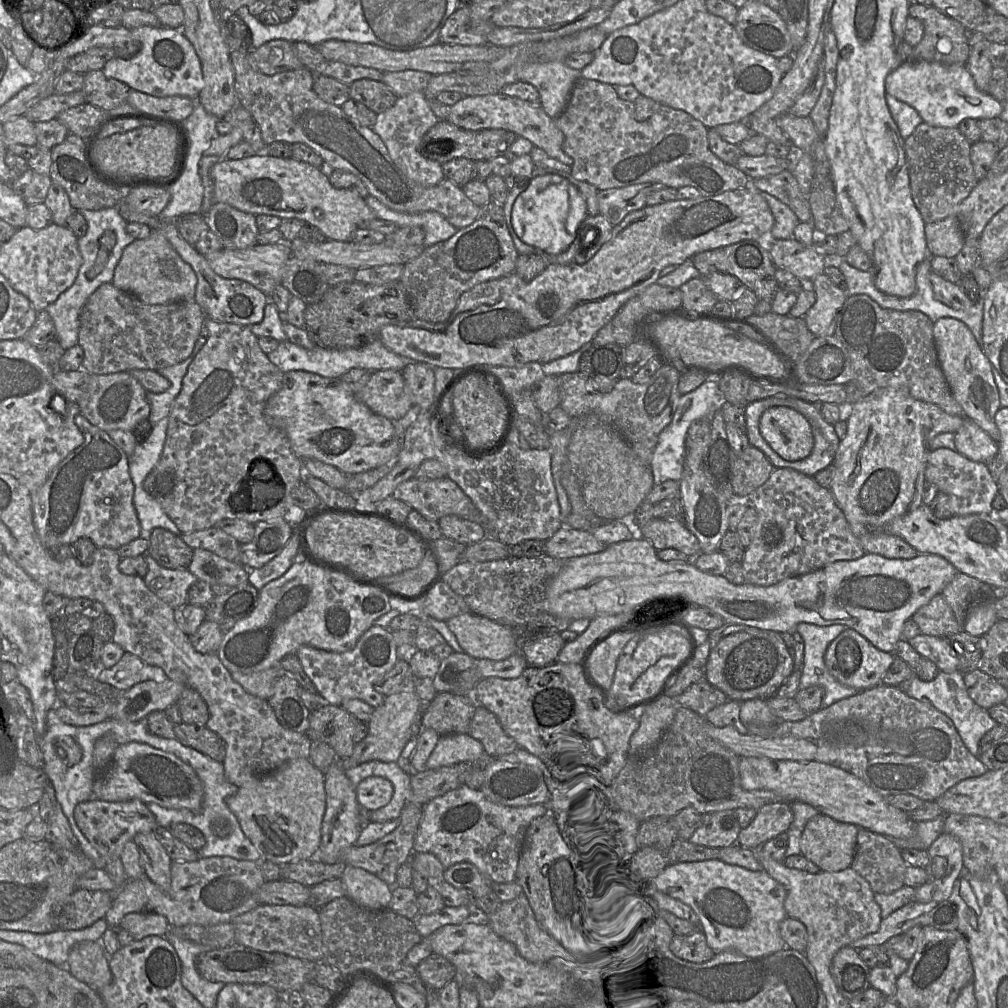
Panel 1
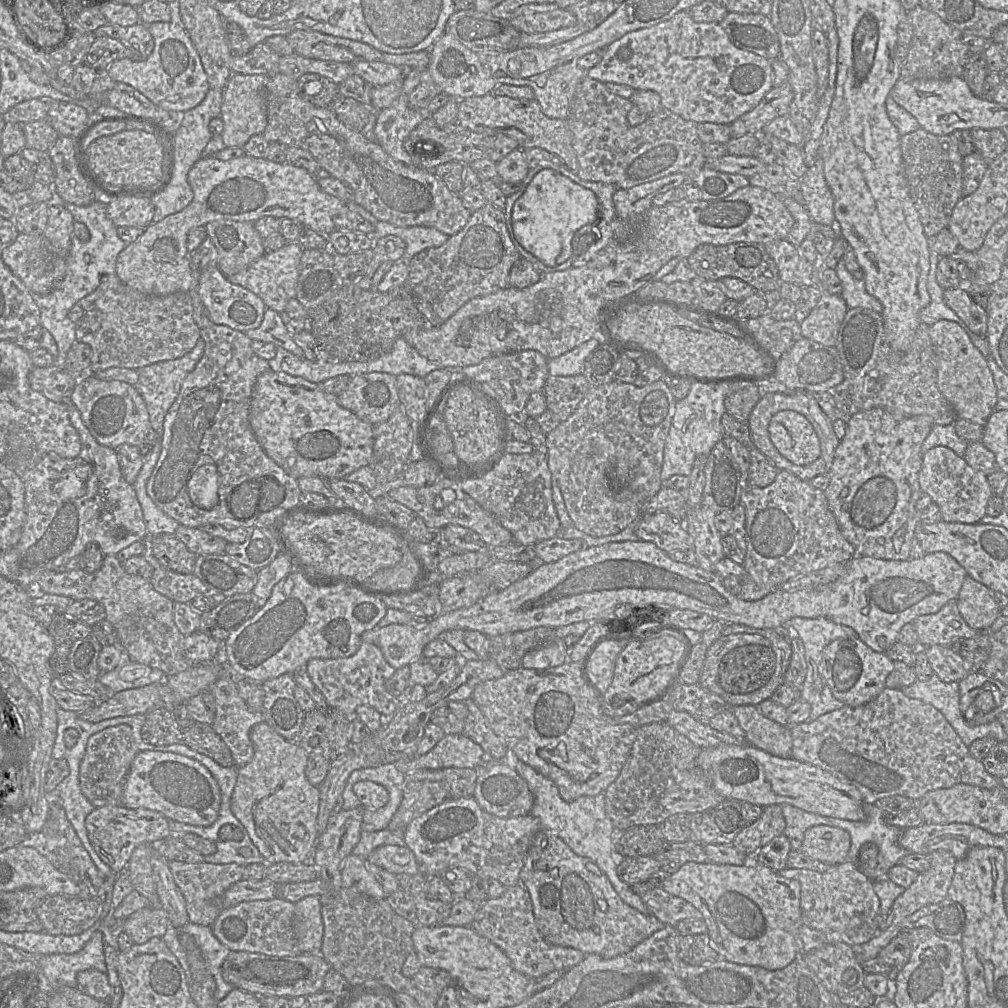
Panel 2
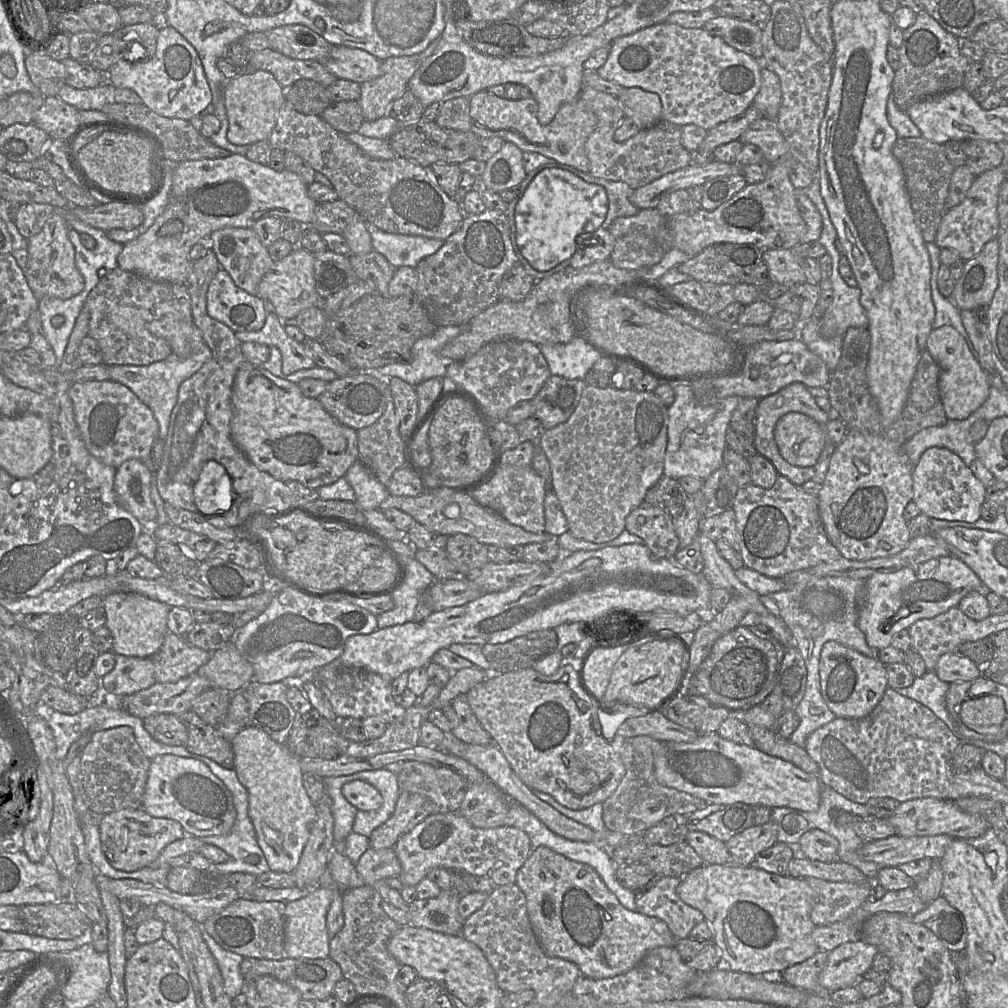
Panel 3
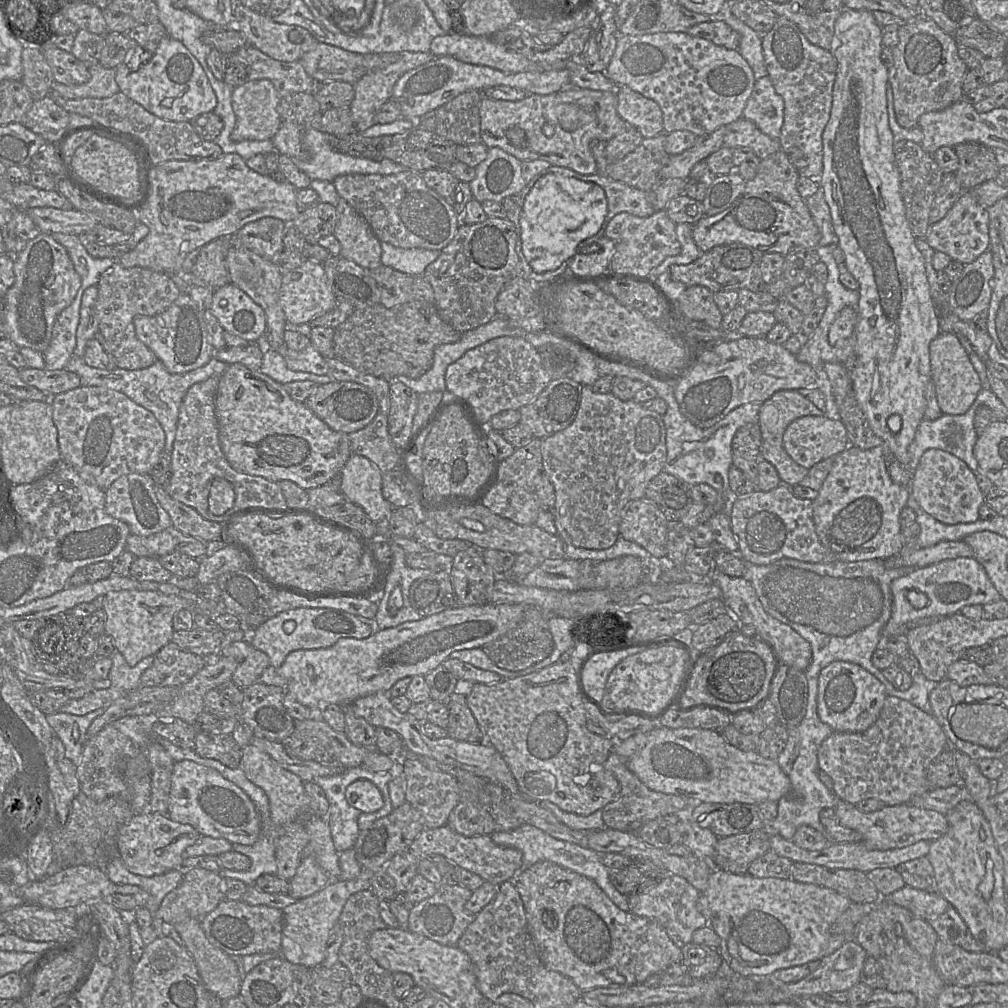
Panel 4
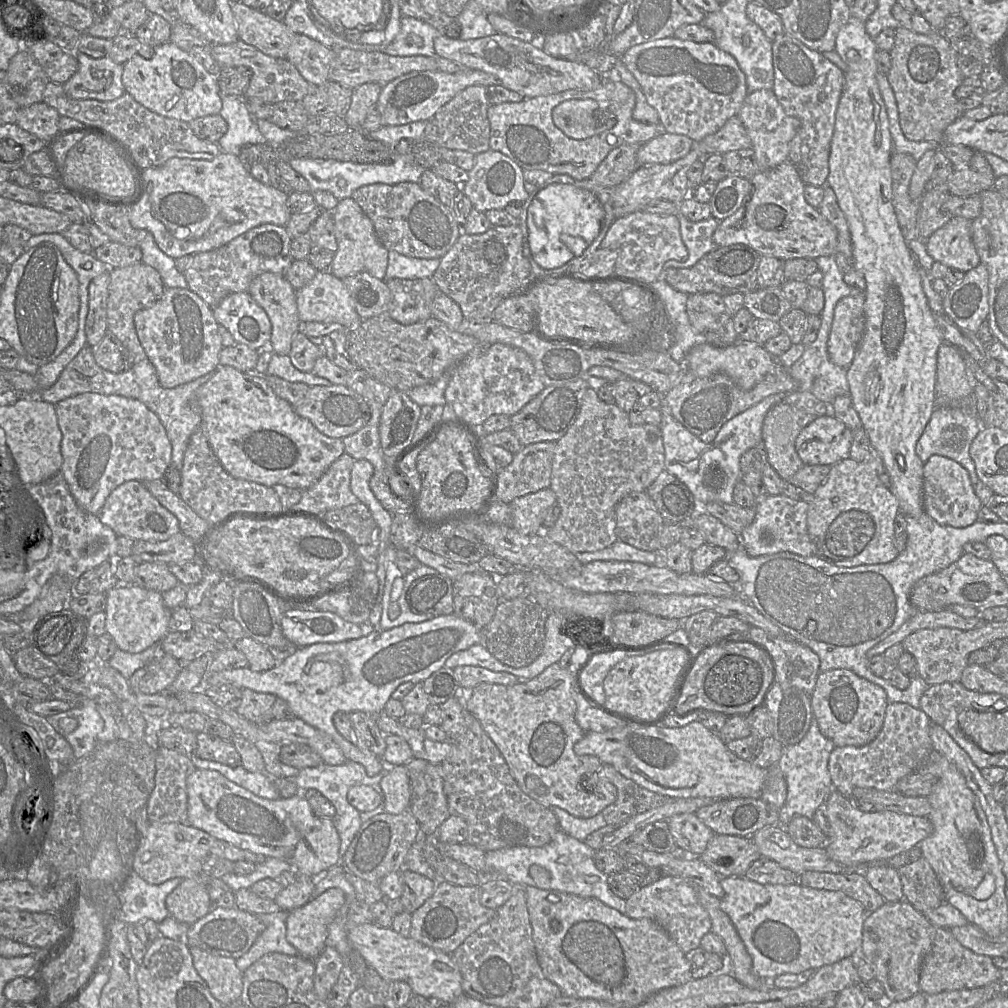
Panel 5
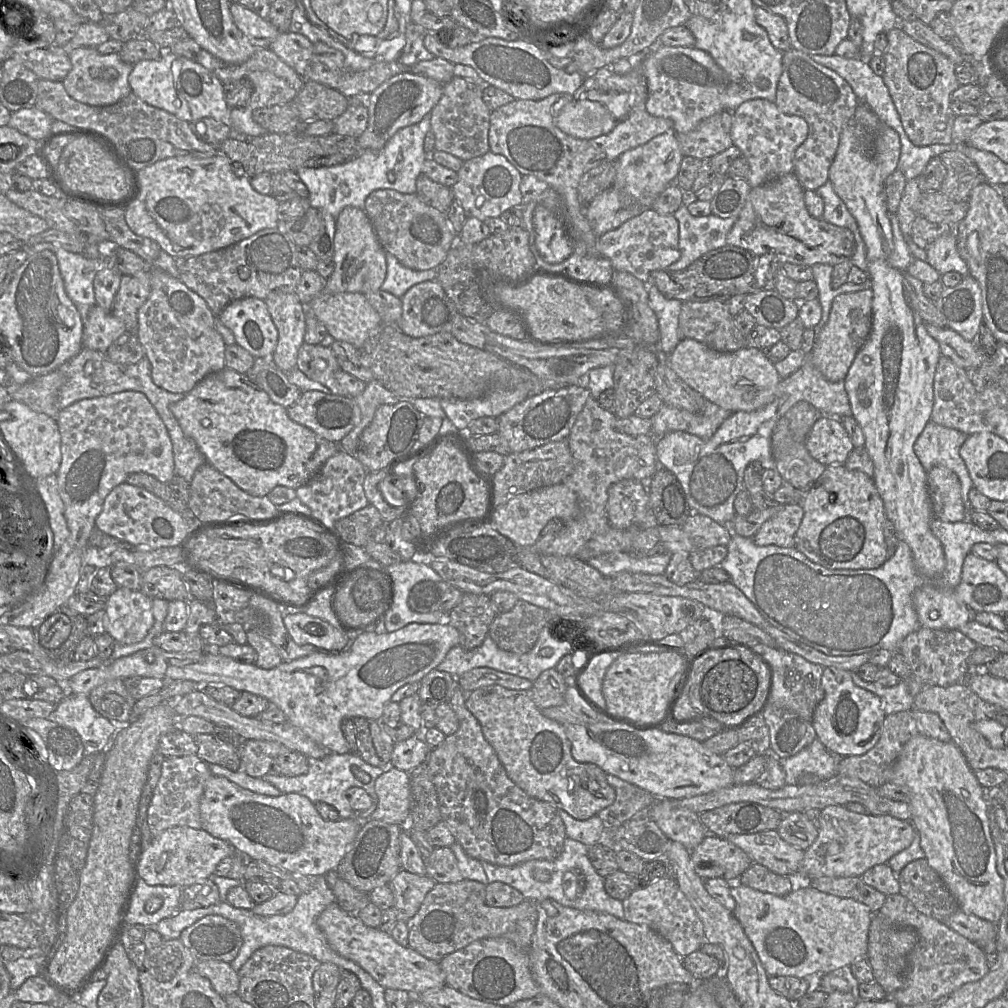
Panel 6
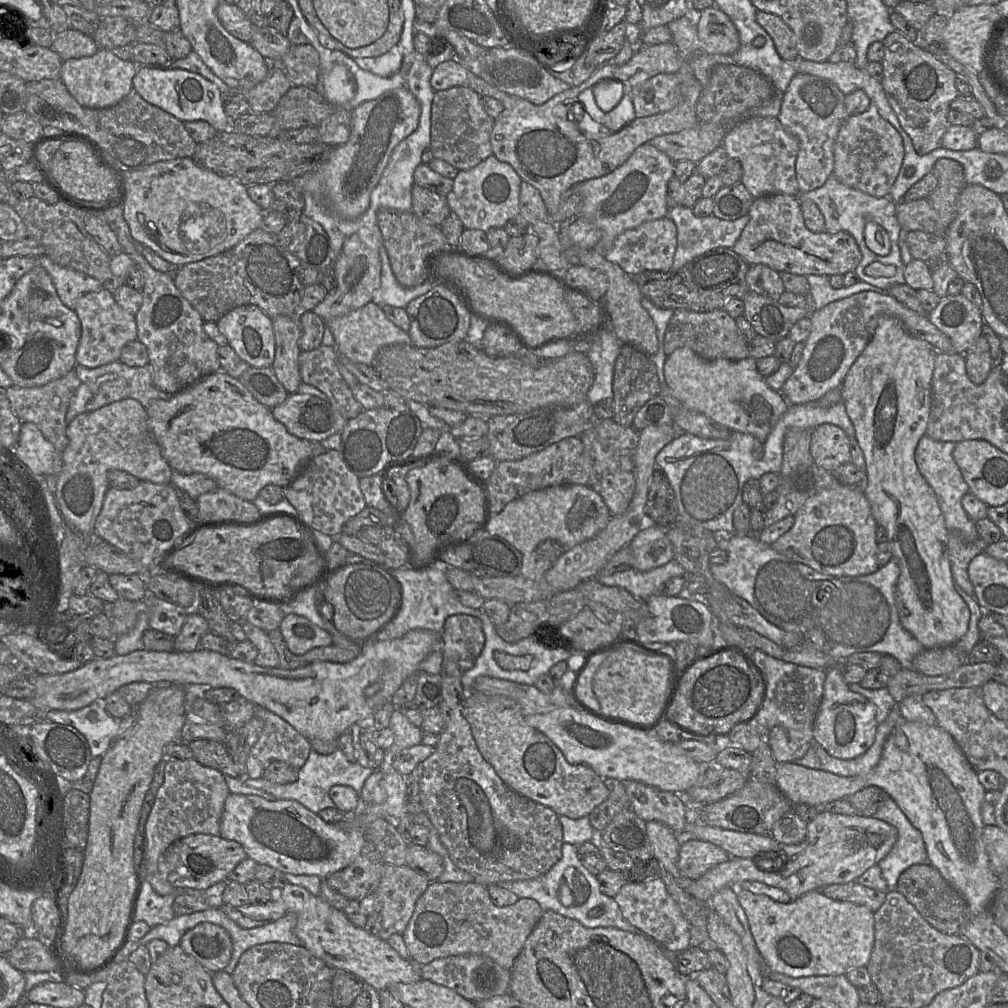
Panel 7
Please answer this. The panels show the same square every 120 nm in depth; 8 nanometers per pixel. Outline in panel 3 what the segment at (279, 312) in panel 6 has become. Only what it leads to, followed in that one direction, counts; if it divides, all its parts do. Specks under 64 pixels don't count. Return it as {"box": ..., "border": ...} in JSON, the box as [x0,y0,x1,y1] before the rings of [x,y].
{"box":[206,228,274,296],"border":[[[252,228],[219,229],[210,234],[206,243],[214,251],[220,268],[230,275],[235,285],[250,295],[257,296],[259,283],[270,270],[274,261],[269,255],[267,247],[262,244]]]}

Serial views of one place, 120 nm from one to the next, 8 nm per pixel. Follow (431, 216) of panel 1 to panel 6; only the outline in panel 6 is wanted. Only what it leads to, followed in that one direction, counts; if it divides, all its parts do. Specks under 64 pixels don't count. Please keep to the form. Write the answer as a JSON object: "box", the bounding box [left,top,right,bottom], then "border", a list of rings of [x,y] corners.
{"box":[381,252,438,298],"border":[[[386,252],[387,273],[381,286],[381,290],[402,298],[402,296],[414,285],[436,280],[438,269],[433,268],[424,271],[413,270],[403,266],[395,256]]]}

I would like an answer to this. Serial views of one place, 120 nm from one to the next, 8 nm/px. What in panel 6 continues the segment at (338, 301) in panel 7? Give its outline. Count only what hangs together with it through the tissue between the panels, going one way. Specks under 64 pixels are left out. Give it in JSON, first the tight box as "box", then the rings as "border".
{"box":[321,206,386,295],"border":[[[347,206],[336,219],[334,236],[334,271],[325,281],[321,293],[355,292],[365,295],[378,291],[386,278],[386,251],[380,245],[372,224],[364,210]]]}

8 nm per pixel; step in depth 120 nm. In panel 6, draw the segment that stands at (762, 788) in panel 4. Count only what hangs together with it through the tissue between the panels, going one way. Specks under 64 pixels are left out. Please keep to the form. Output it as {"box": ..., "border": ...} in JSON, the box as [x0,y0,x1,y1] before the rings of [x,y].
{"box":[563,722,734,799],"border":[[[598,722],[594,724],[563,725],[571,743],[571,754],[580,763],[593,763],[606,774],[638,786],[656,798],[683,799],[707,794],[733,785],[734,768],[730,767],[722,755],[709,751],[702,742],[693,738],[664,732],[662,729],[636,730],[624,724]]]}

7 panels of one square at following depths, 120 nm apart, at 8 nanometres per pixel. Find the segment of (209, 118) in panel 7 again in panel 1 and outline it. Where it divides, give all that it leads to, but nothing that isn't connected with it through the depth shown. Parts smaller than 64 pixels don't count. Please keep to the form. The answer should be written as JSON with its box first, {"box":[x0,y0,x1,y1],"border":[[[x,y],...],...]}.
{"box":[103,26,204,99],"border":[[[142,26],[130,30],[141,44],[138,54],[130,60],[120,57],[110,59],[104,65],[103,73],[125,83],[131,89],[154,97],[183,96],[197,99],[204,87],[202,66],[193,45],[181,29]]]}

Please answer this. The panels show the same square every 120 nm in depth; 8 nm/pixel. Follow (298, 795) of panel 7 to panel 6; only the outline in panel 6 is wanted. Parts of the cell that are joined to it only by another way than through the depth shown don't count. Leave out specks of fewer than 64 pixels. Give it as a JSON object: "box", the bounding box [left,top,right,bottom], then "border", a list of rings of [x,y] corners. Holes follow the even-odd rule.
{"box":[208,752,384,821],"border":[[[356,752],[347,754],[328,753],[322,759],[308,758],[308,764],[309,769],[306,774],[288,777],[269,773],[262,778],[251,777],[246,772],[234,772],[217,764],[208,765],[213,775],[223,776],[238,786],[258,794],[277,797],[281,794],[297,793],[307,797],[313,804],[323,802],[331,805],[337,810],[339,817],[342,819],[357,818],[360,821],[366,821],[374,812],[377,807],[375,781],[384,773],[381,769],[382,766],[375,767],[366,763]],[[352,766],[356,766],[363,772],[367,773],[371,778],[370,782],[364,784],[356,779],[351,770]],[[351,787],[364,789],[373,800],[372,805],[361,815],[356,815],[356,812],[350,807],[346,796],[346,791]]]}

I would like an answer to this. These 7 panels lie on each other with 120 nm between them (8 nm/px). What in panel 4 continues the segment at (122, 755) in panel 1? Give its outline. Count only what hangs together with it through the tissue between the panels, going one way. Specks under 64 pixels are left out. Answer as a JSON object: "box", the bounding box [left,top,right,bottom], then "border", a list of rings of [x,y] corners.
{"box":[168,760,261,845],"border":[[[191,760],[174,763],[168,817],[194,827],[201,836],[224,838],[231,843],[252,845],[261,832],[261,817],[248,795],[217,770]]]}

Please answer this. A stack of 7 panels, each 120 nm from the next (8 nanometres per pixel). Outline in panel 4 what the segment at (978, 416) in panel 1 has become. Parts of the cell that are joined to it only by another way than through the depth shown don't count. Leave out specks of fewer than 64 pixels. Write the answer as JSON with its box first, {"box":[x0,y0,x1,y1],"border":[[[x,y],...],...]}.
{"box":[929,332,982,414],"border":[[[941,332],[929,347],[931,378],[934,383],[938,405],[943,414],[965,414],[982,390],[980,378],[957,335]]]}

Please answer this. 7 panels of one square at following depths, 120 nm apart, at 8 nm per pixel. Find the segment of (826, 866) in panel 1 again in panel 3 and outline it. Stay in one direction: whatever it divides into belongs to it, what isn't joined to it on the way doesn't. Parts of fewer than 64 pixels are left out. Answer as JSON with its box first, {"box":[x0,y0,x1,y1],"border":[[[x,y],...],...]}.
{"box":[796,829,839,862],"border":[[[812,829],[800,837],[796,848],[799,855],[805,858],[832,862],[837,859],[839,842],[835,837],[820,829]]]}

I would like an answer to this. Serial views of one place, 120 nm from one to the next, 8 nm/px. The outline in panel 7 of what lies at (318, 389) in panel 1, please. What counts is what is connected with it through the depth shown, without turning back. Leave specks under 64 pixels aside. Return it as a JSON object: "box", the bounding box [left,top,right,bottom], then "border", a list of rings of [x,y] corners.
{"box":[146,371,320,502],"border":[[[225,371],[201,378],[173,394],[169,400],[153,400],[146,410],[151,431],[172,471],[204,474],[213,479],[218,487],[251,502],[266,485],[289,485],[313,458],[312,443],[320,443],[291,434],[274,418],[272,409],[258,402],[239,379]]]}

